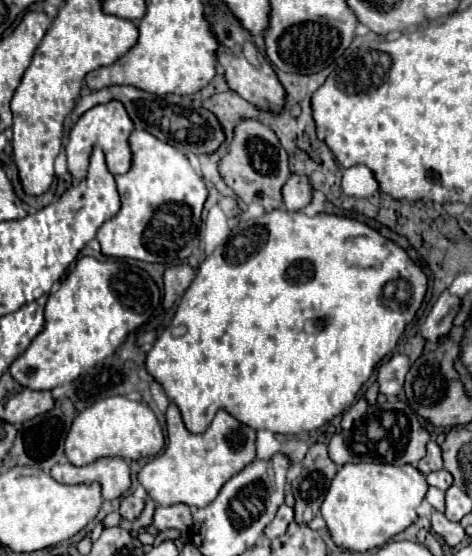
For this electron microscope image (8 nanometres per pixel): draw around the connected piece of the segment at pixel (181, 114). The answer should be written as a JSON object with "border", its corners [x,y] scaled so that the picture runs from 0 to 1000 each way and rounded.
{"border":[[[227,155],[206,165],[193,165],[184,173],[172,173],[163,180],[159,194],[150,198],[150,219],[159,219],[189,194],[231,183],[231,180],[252,180],[265,191],[265,198],[290,234],[311,234],[324,245],[333,245],[337,252],[371,263],[383,273],[409,273],[409,277],[456,273],[464,266],[464,259],[477,252],[460,212],[443,198],[413,187],[400,173],[371,173],[371,169],[328,173],[328,169],[316,169],[286,155]]]}

